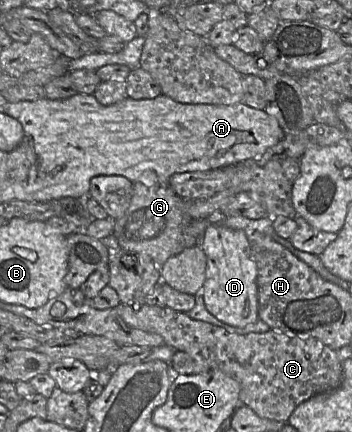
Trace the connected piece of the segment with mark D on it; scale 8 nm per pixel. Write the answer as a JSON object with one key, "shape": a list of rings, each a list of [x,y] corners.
{"shape":[[[209,224],[200,247],[207,259],[202,287],[206,309],[218,320],[231,326],[244,327],[256,322],[259,319],[257,265],[245,232],[222,224]]]}

